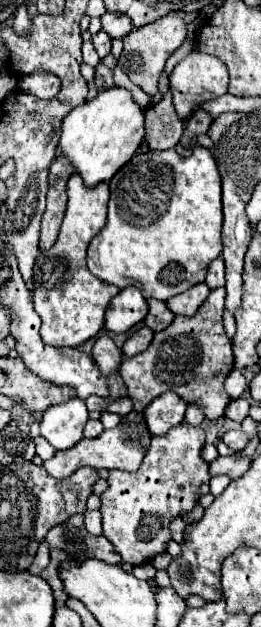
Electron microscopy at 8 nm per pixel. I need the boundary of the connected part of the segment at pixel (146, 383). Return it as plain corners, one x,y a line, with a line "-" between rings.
224,288
212,290
192,318
176,316
166,330
154,336
146,352
124,358
120,366
120,376
126,384
128,398
134,404
134,412
142,412
156,396
164,392
174,392
186,404
204,406
204,416
208,420
218,420
224,416
224,410
232,400
224,390
224,380
234,368
230,338
222,328
224,296

